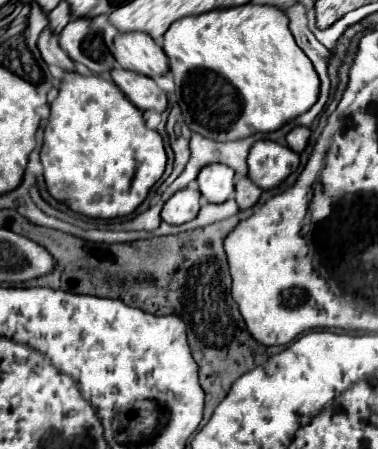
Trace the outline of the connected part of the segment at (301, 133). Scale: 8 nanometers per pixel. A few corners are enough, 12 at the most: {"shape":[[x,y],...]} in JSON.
{"shape":[[296,126],[288,132],[286,144],[294,152],[302,152],[310,128]]}

